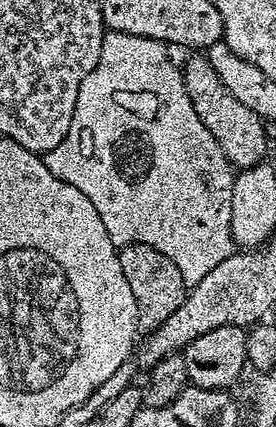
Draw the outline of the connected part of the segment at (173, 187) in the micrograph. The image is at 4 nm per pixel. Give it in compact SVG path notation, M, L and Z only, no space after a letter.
M108 30L102 40L102 52L98 56L98 64L89 72L86 80L82 80L78 88L78 104L74 104L74 120L70 124L70 132L66 132L66 140L62 140L58 148L43 155L43 160L46 168L50 168L54 176L58 176L58 180L66 180L66 184L78 188L78 192L82 192L82 196L86 196L86 200L94 204L98 217L102 219L102 225L106 227L106 232L116 247L146 244L162 252L162 256L170 256L170 260L178 264L178 272L182 272L184 283L192 287L198 284L198 280L202 280L202 276L207 276L217 264L222 264L222 260L226 260L234 253L234 243L230 232L230 196L232 195L234 167L222 152L222 148L218 148L218 140L210 136L210 128L206 128L198 112L194 112L194 104L184 87L181 67L172 63L168 50L169 47L158 40Z

